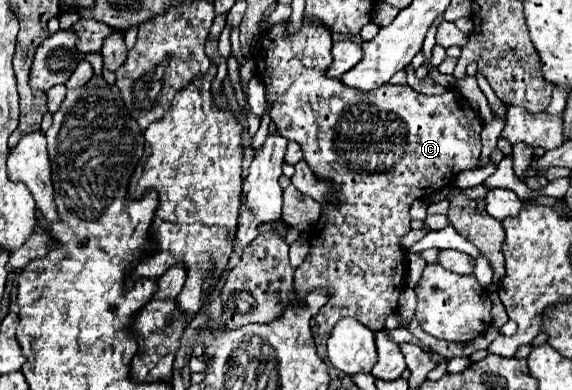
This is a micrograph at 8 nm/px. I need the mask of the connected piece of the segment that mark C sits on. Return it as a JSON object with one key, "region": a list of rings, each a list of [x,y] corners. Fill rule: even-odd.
{"region":[[[305,20],[303,22],[303,28],[299,34],[293,34],[293,36],[287,36],[285,34],[285,26],[287,24],[277,24],[271,28],[271,32],[267,32],[259,44],[257,44],[257,50],[255,50],[255,64],[257,64],[257,72],[261,74],[265,86],[267,86],[267,102],[271,102],[271,118],[273,122],[277,124],[279,128],[279,134],[287,136],[287,140],[293,140],[293,142],[299,142],[301,150],[303,150],[303,158],[305,162],[311,166],[311,170],[315,172],[315,176],[319,176],[319,180],[329,180],[329,184],[335,188],[335,196],[331,196],[331,200],[323,202],[321,204],[321,218],[317,222],[317,228],[315,228],[315,236],[311,238],[311,244],[309,244],[309,254],[307,258],[303,260],[303,264],[295,270],[295,298],[299,304],[303,304],[303,298],[315,290],[315,288],[323,288],[329,292],[329,302],[319,310],[319,314],[311,320],[311,332],[313,332],[313,342],[317,346],[317,354],[327,360],[327,340],[329,340],[329,334],[331,334],[331,328],[335,328],[335,324],[343,318],[343,316],[349,316],[349,314],[355,314],[355,318],[359,322],[363,322],[367,328],[371,328],[373,332],[379,332],[385,328],[385,318],[389,314],[393,314],[397,310],[397,302],[399,302],[399,294],[401,290],[405,288],[405,250],[401,248],[401,236],[409,232],[409,208],[413,204],[413,200],[417,198],[431,198],[431,192],[435,190],[443,190],[447,188],[455,176],[463,170],[473,170],[473,168],[479,168],[481,160],[481,120],[479,116],[475,114],[475,110],[463,100],[461,94],[453,90],[447,90],[445,94],[441,96],[427,96],[427,94],[419,94],[415,92],[411,86],[397,86],[397,84],[383,84],[381,88],[377,88],[375,92],[359,92],[357,88],[351,88],[351,86],[343,86],[339,78],[329,78],[327,76],[327,70],[333,62],[333,56],[331,56],[331,32],[323,26],[323,24],[317,24],[317,22],[309,22]]]}

